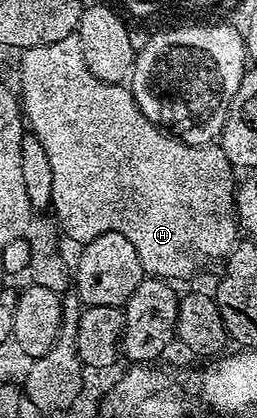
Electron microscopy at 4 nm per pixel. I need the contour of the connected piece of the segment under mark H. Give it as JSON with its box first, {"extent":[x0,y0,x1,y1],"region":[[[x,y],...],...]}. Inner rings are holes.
{"extent":[19,34,239,282],"region":[[[76,34],[67,38],[59,38],[59,42],[31,46],[24,49],[20,56],[21,92],[19,88],[19,103],[23,109],[24,119],[27,121],[28,131],[35,138],[39,138],[39,146],[43,146],[47,159],[51,161],[51,178],[53,179],[51,208],[52,211],[57,211],[55,220],[64,235],[66,232],[77,243],[77,246],[84,246],[103,234],[112,232],[123,234],[123,238],[127,238],[127,242],[131,242],[131,246],[135,246],[135,254],[139,254],[139,262],[146,274],[166,282],[185,280],[188,276],[195,275],[208,260],[219,259],[218,261],[220,261],[222,258],[228,257],[229,251],[239,240],[239,225],[235,215],[235,179],[233,180],[235,169],[220,146],[184,144],[176,136],[150,122],[139,110],[132,91],[125,84],[108,84],[95,78],[95,74],[91,74],[91,70],[87,70],[87,62],[83,62],[83,45],[79,42]]]}

